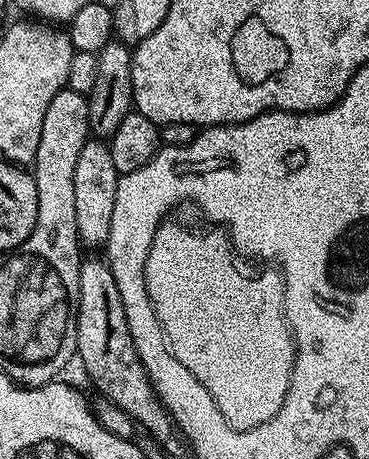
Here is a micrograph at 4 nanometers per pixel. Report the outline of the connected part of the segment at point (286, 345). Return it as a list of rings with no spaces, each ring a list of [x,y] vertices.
[[[175,217],[168,218],[160,223],[143,266],[143,280],[145,281],[145,289],[149,293],[149,301],[155,310],[155,316],[163,330],[167,350],[171,352],[174,359],[181,361],[181,365],[185,365],[185,369],[189,369],[189,373],[193,373],[193,377],[197,377],[197,381],[207,390],[209,397],[213,397],[215,408],[219,410],[221,417],[225,417],[225,421],[233,429],[248,431],[257,425],[265,425],[270,419],[277,417],[277,413],[285,401],[285,393],[289,389],[289,381],[293,373],[295,337],[291,333],[291,328],[287,325],[287,314],[283,311],[283,277],[275,269],[259,271],[256,275],[246,275],[235,264],[237,255],[232,248],[227,232],[215,225],[203,226],[207,227],[190,227],[187,223],[178,223]]]

